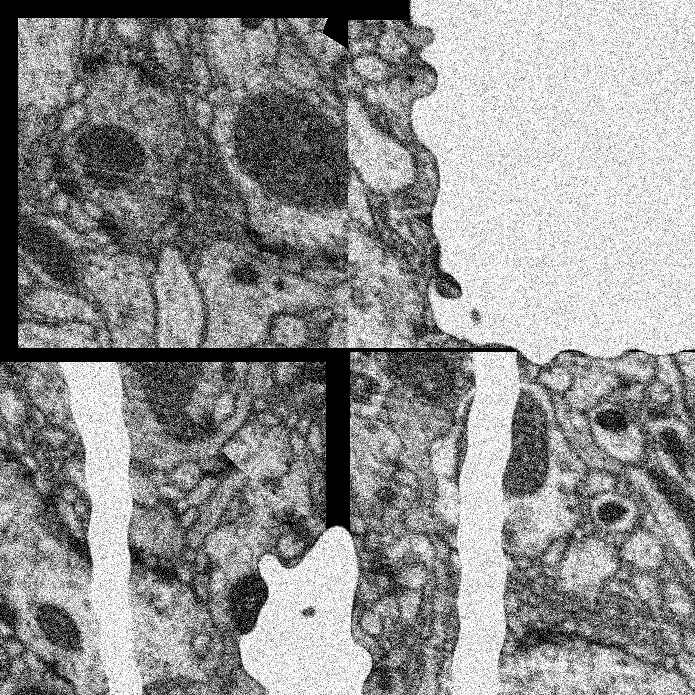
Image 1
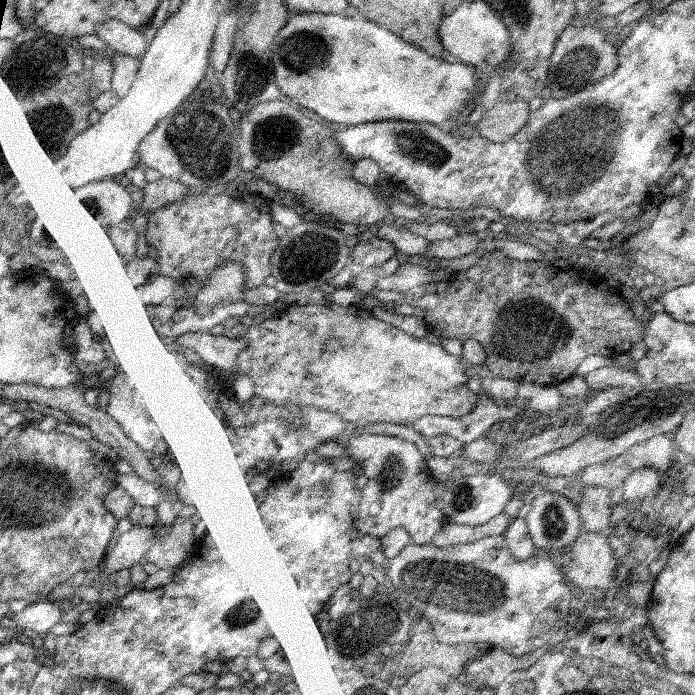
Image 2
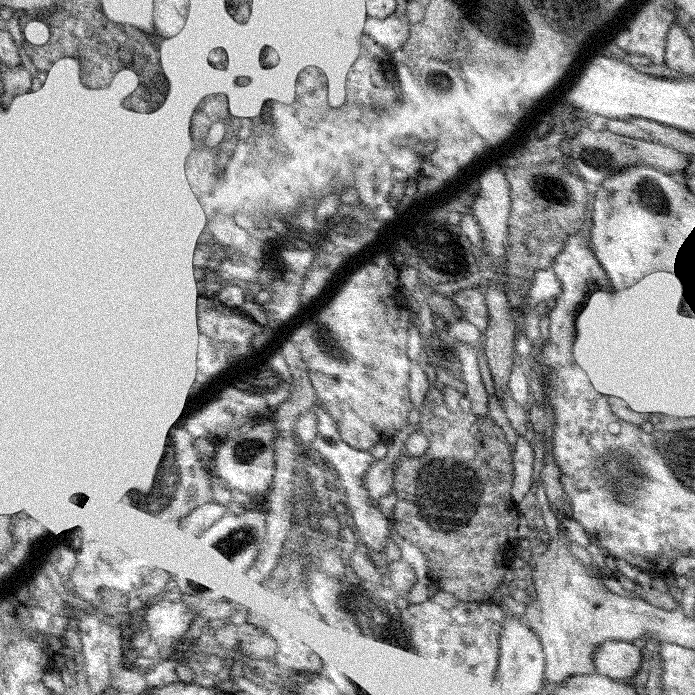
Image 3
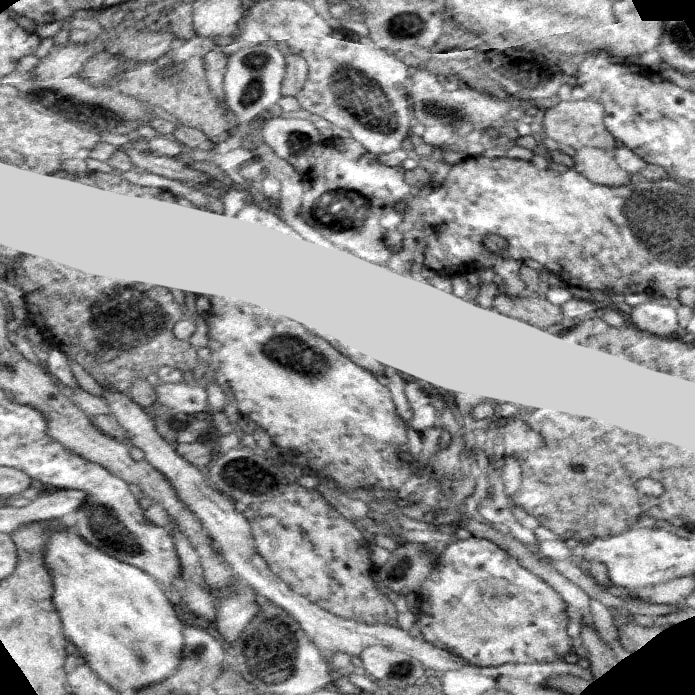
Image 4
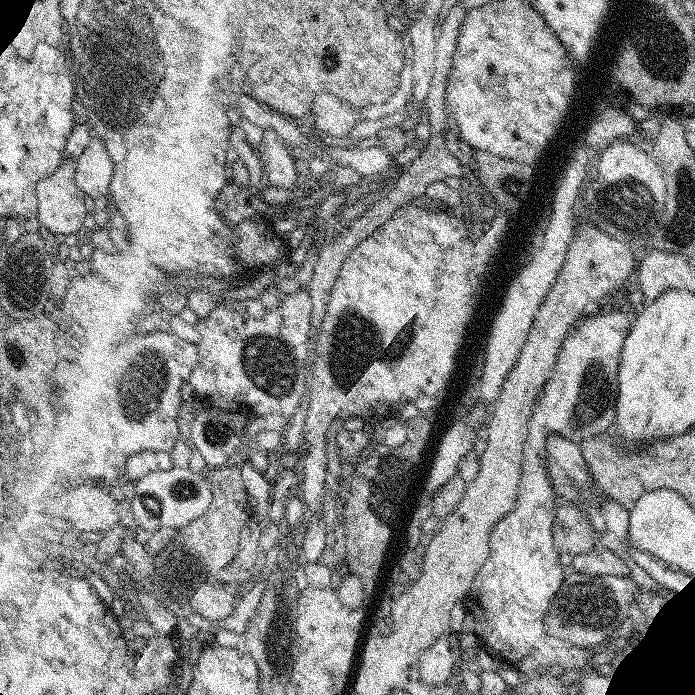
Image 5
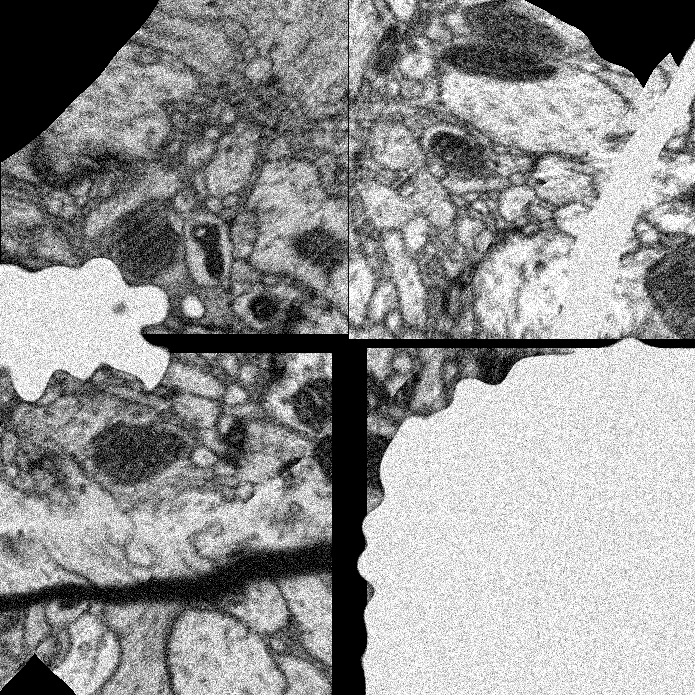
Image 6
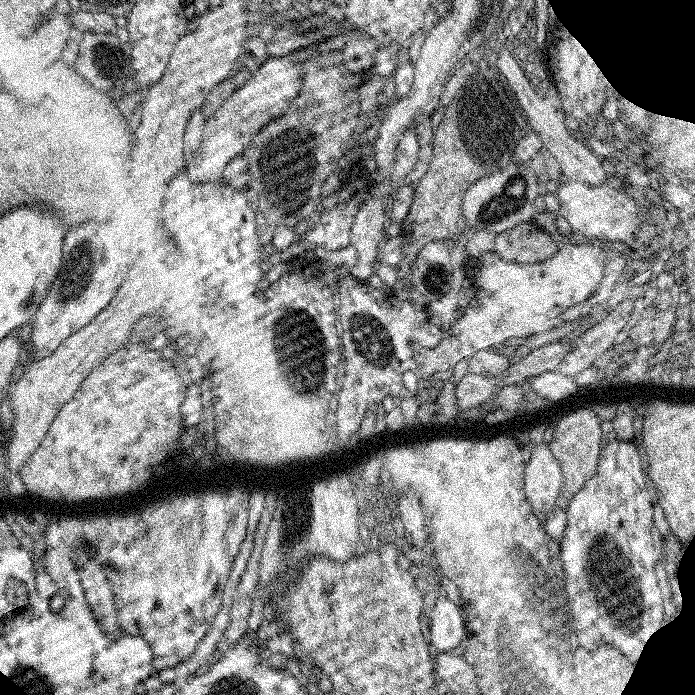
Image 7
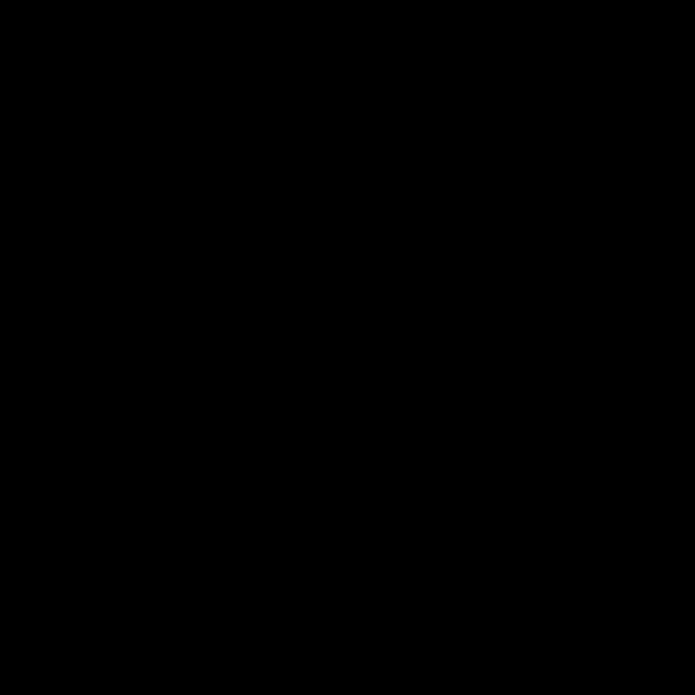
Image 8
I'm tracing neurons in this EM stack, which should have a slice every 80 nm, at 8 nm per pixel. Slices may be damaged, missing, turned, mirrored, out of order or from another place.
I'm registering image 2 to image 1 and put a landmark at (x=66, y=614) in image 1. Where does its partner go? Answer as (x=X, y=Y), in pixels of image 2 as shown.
(x=232, y=602)

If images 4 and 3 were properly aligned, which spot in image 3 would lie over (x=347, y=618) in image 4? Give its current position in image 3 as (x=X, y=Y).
(x=478, y=137)

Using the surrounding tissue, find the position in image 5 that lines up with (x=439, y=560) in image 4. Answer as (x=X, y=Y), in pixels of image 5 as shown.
(x=495, y=151)

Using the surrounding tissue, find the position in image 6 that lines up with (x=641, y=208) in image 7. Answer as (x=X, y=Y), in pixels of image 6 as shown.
(x=250, y=115)

